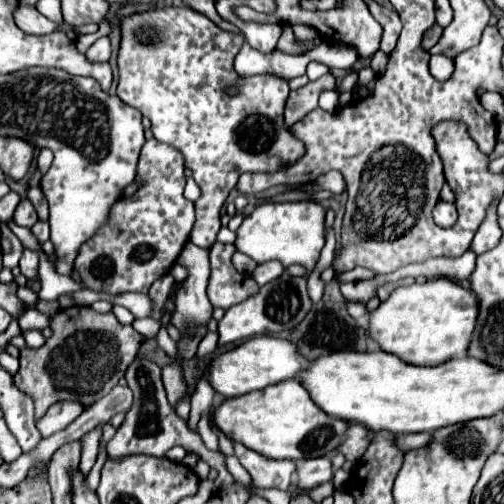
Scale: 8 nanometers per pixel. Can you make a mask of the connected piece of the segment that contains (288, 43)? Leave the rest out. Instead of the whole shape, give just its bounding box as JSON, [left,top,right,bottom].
[277,24,307,54]

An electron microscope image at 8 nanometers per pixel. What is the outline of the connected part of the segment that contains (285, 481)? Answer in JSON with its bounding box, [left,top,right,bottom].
[233,442,295,490]

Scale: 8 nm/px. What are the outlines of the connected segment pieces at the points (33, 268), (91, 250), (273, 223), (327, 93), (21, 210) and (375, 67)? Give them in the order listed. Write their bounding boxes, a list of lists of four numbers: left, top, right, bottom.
[[19,248,39,278],[75,138,195,294],[235,200,325,270],[319,90,339,112],[13,198,39,228],[371,50,389,78]]

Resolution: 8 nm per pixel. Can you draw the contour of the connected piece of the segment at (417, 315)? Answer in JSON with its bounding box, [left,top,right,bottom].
[369,278,479,366]

